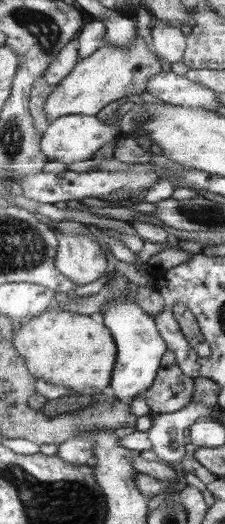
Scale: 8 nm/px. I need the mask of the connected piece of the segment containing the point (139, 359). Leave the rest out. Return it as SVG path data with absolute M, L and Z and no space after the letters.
M133 289L125 296L112 298L105 308L101 309L101 313L102 321L115 336L118 347L116 367L110 385L120 401L130 404L136 395L142 396L142 393L154 385L159 369L163 366L164 354L168 353L169 347L159 330L156 318L148 315L138 305Z

